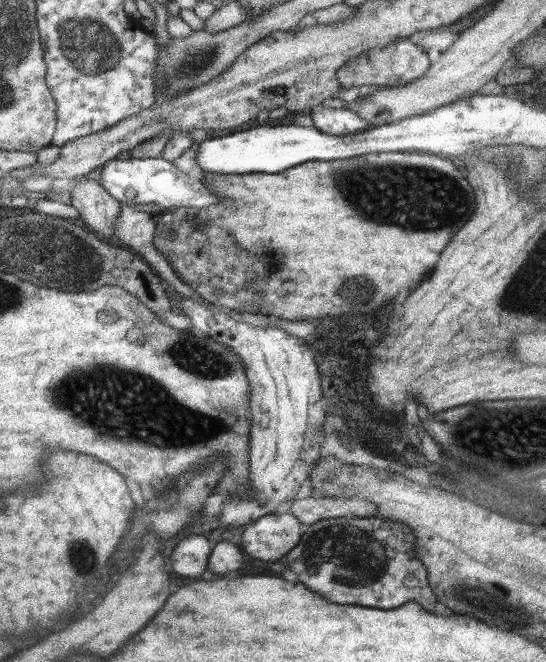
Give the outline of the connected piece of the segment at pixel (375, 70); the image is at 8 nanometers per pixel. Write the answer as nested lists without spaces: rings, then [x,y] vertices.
[[[402,38],[396,42],[390,42],[384,48],[374,48],[374,50],[368,50],[364,54],[352,58],[336,70],[336,79],[340,81],[341,88],[344,90],[366,85],[396,87],[404,82],[412,82],[412,80],[422,77],[424,72],[429,70],[428,66],[430,66],[430,60],[424,54],[424,48],[418,48],[408,38]]]

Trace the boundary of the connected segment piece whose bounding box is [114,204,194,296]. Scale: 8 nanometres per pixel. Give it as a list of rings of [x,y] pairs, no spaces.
[[[124,204],[124,212],[121,212],[119,216],[118,221],[114,221],[114,235],[118,236],[124,244],[128,244],[130,248],[134,248],[136,253],[142,254],[142,258],[154,267],[166,283],[174,286],[178,293],[192,296],[194,292],[188,288],[188,284],[178,278],[164,255],[154,247],[152,240],[156,232],[155,215],[138,212],[128,204]]]

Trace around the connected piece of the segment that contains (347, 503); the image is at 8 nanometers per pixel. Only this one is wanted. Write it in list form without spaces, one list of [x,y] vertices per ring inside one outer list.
[[[309,497],[294,499],[290,512],[296,515],[307,527],[322,519],[354,516],[358,518],[374,517],[376,504],[358,497],[342,499],[336,497]]]

